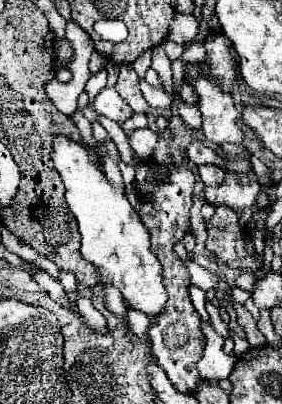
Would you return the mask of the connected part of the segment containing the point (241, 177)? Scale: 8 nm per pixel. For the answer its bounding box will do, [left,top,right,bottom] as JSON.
[203,173,261,213]

